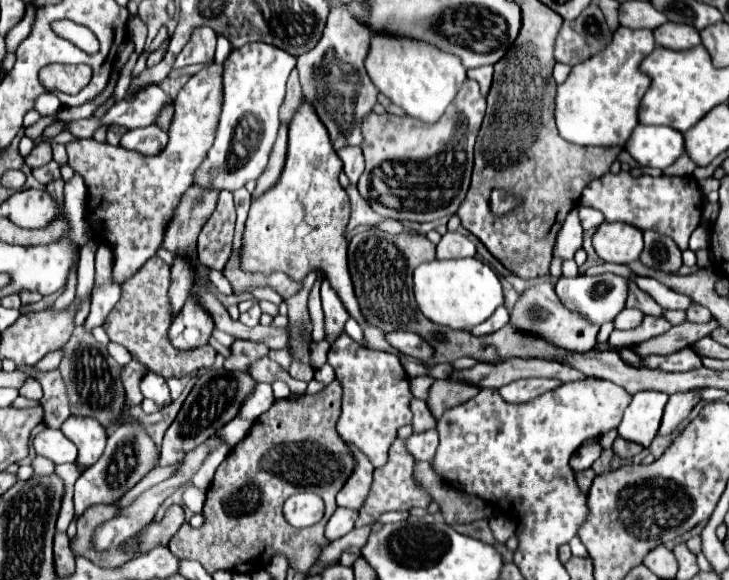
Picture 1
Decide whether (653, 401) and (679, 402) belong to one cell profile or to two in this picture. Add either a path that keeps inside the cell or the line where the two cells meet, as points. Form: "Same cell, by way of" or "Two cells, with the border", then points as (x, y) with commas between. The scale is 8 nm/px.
Two cells, with the border (657, 436), (657, 432), (659, 431), (661, 425), (663, 412), (666, 403), (668, 402), (669, 396)

